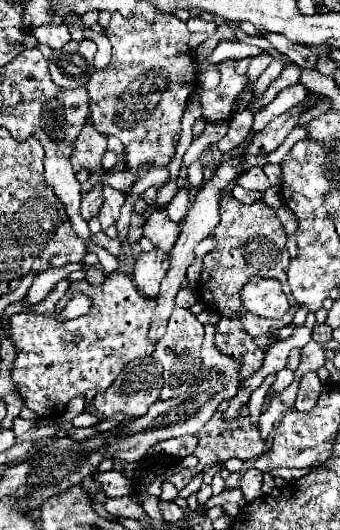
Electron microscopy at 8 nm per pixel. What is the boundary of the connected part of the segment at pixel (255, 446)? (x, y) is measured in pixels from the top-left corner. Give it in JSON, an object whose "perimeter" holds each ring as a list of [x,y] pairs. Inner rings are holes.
{"perimeter":[[[243,405],[241,413],[243,413],[241,425],[237,425],[237,419],[227,425],[225,419],[223,419],[223,413],[217,411],[215,417],[211,417],[211,419],[207,421],[205,431],[199,433],[199,445],[197,445],[197,449],[195,449],[195,455],[199,457],[199,467],[195,467],[195,469],[185,469],[185,471],[181,471],[181,473],[175,473],[175,475],[167,477],[165,481],[173,483],[177,489],[183,489],[199,471],[209,469],[209,467],[217,465],[217,463],[223,463],[223,461],[227,461],[227,459],[231,459],[231,457],[237,457],[237,459],[243,459],[243,461],[247,461],[247,459],[251,459],[251,457],[253,457],[253,459],[259,457],[259,455],[265,451],[265,443],[259,439],[259,429],[257,429],[257,425],[251,425],[251,421],[249,421],[247,405]],[[219,427],[223,427],[221,433],[219,433]]]}

